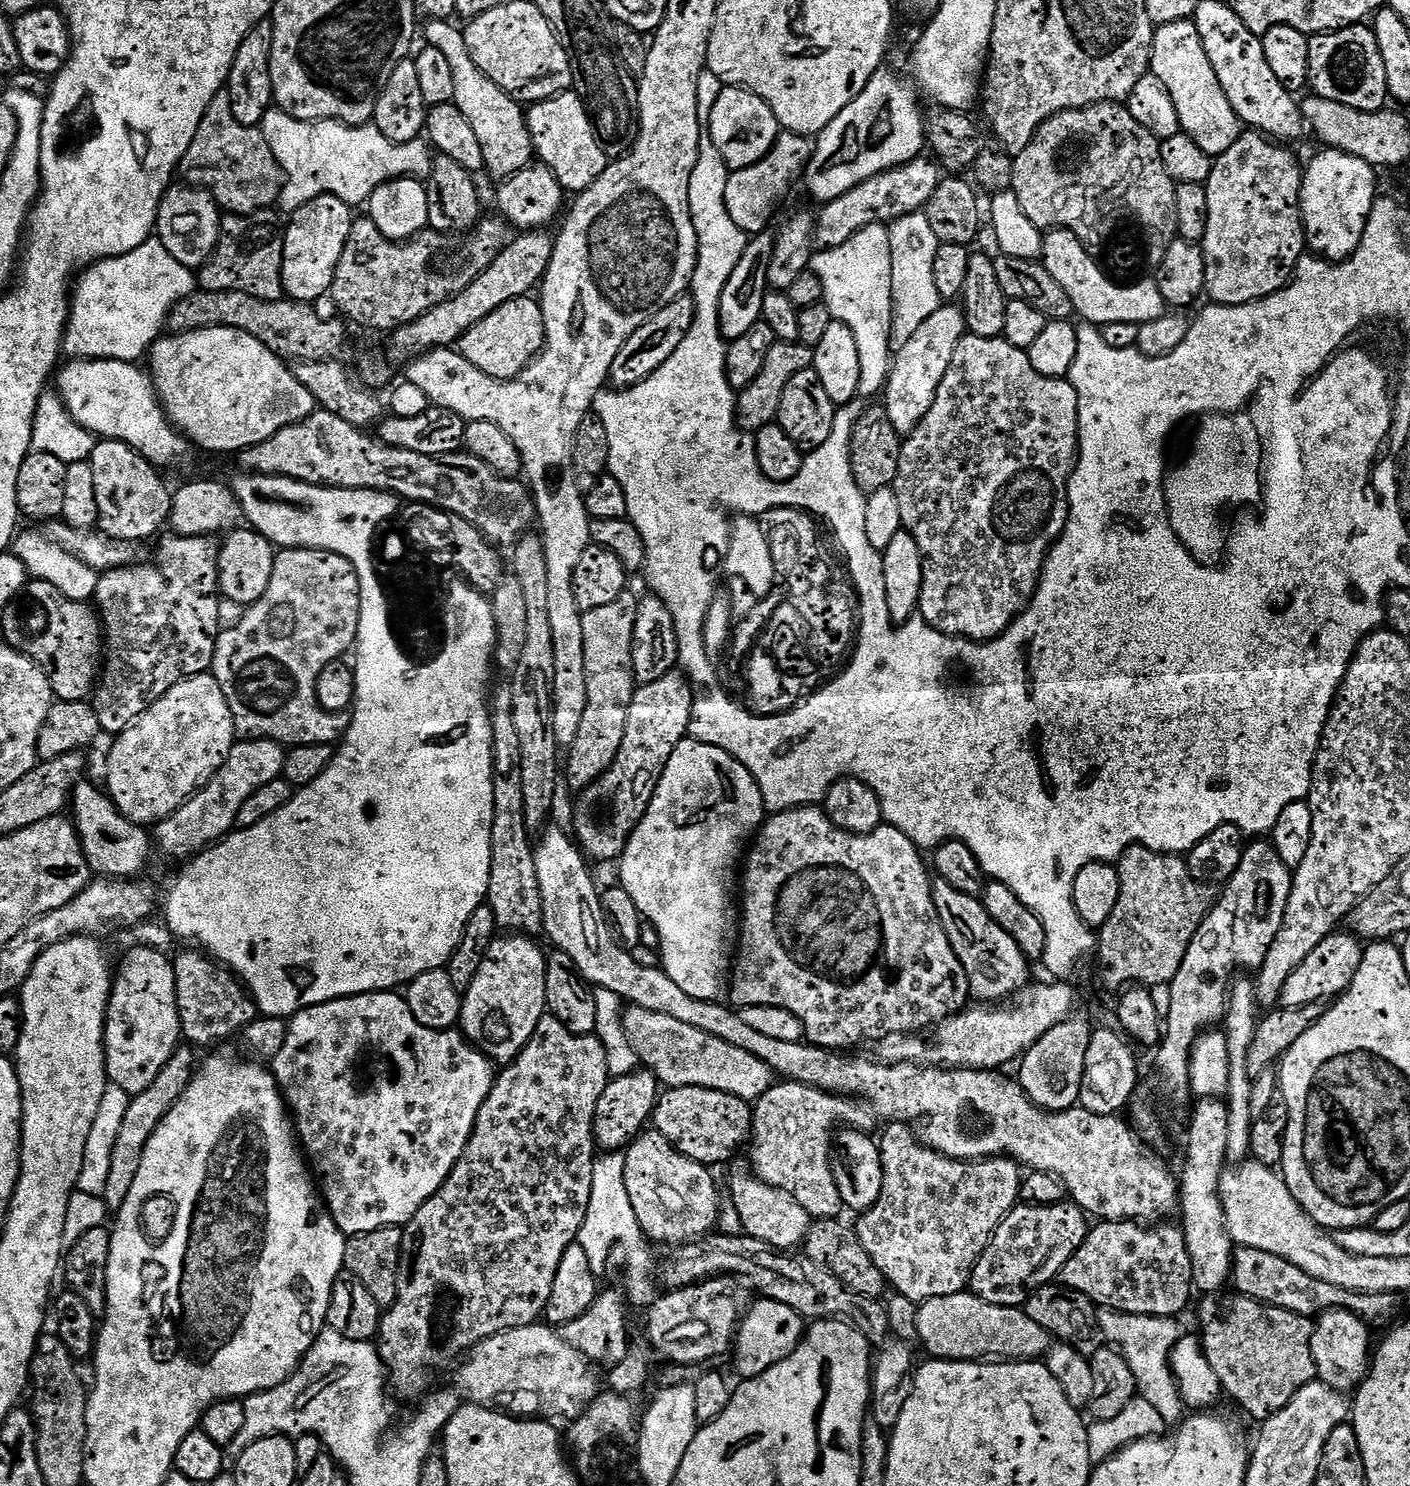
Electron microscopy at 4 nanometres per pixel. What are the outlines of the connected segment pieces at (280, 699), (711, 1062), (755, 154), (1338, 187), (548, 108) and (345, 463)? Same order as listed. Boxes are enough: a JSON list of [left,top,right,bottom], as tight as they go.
[[210,548,360,746],[624,1006,774,1102],[708,86,782,170],[1300,148,1378,262],[526,90,610,194],[238,410,536,546]]

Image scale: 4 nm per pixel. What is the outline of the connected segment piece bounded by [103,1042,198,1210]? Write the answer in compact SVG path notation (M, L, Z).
M184 1042L174 1050L170 1062L162 1066L158 1078L154 1078L154 1086L142 1090L142 1094L132 1097L129 1108L126 1109L126 1119L122 1122L122 1131L118 1133L118 1143L114 1145L114 1154L110 1154L110 1174L106 1181L106 1190L103 1200L109 1209L119 1210L122 1202L126 1202L126 1194L130 1194L130 1186L134 1183L134 1177L138 1174L138 1166L142 1166L142 1154L146 1150L146 1142L158 1130L162 1118L170 1114L174 1102L182 1098L186 1086L190 1086L194 1069L198 1064L198 1056L193 1045Z

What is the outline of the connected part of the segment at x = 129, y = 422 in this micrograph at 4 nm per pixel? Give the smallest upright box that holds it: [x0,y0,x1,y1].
[54,360,190,466]

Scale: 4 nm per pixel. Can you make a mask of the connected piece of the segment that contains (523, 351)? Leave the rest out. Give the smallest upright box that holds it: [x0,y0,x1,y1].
[458,295,546,380]

